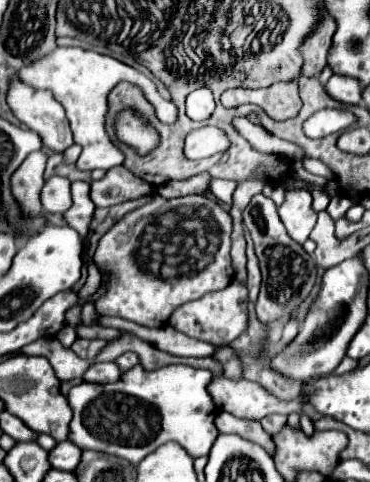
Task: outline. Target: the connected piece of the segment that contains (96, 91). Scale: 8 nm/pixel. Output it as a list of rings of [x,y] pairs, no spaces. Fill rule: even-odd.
[[[57,47],[49,55],[43,55],[41,59],[23,67],[19,71],[19,77],[25,83],[31,83],[33,87],[47,87],[49,91],[53,91],[55,99],[65,107],[67,119],[71,123],[73,139],[77,145],[83,147],[81,157],[77,161],[77,169],[81,169],[81,171],[93,171],[93,169],[107,171],[111,167],[121,165],[125,159],[125,155],[109,139],[107,129],[105,129],[105,115],[109,111],[107,97],[109,97],[111,89],[115,85],[119,85],[121,81],[133,83],[143,91],[145,99],[155,107],[155,115],[161,123],[173,123],[175,115],[177,115],[177,107],[171,101],[165,101],[157,93],[157,87],[153,85],[153,81],[149,81],[143,73],[139,73],[137,69],[133,69],[133,67],[129,67],[129,65],[109,57],[109,55],[85,51],[81,47]]]

